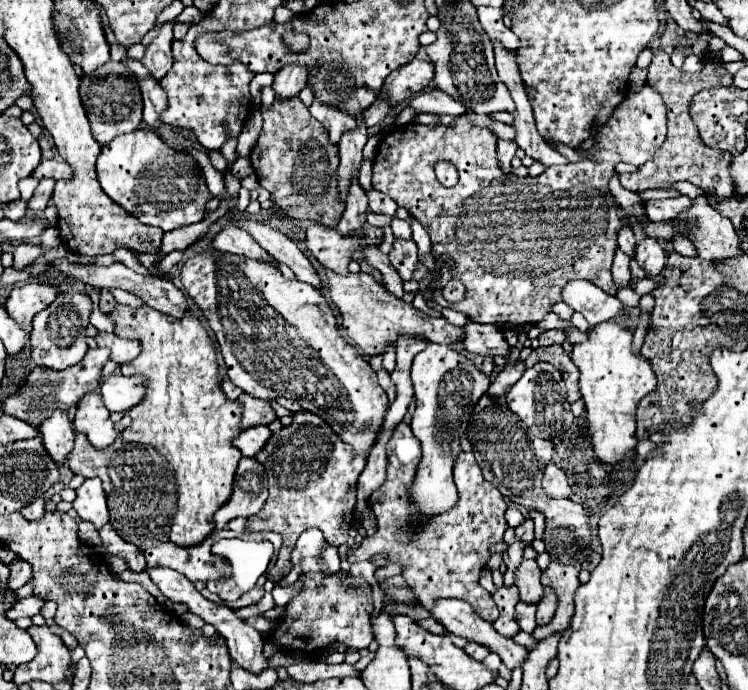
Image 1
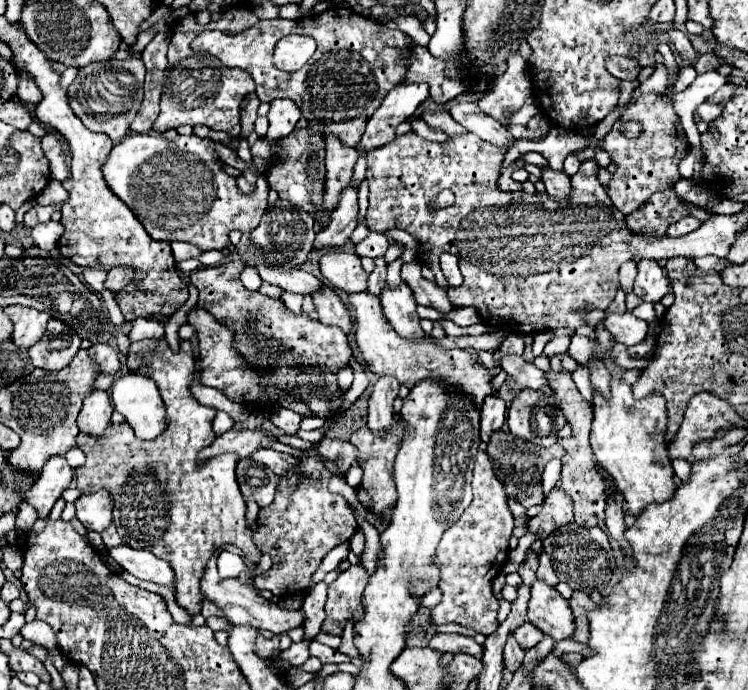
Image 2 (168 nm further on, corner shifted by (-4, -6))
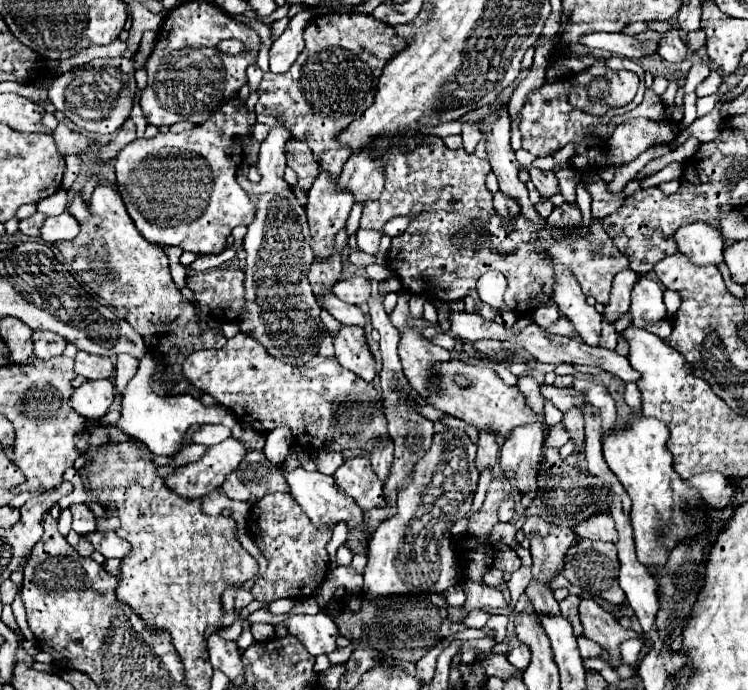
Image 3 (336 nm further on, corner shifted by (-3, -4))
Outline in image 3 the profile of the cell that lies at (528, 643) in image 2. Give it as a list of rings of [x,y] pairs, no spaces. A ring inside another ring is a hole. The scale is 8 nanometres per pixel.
[[[518,643],[508,655],[508,661],[516,667],[516,669],[526,669],[528,667],[528,663],[530,663],[530,649],[528,649],[528,645],[524,645],[524,643]]]

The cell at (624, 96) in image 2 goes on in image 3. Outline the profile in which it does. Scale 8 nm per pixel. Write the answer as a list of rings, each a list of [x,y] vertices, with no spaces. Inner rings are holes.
[[[569,143],[565,147],[560,149],[557,152],[557,154],[553,156],[556,161],[556,165],[553,171],[557,172],[557,171],[564,169],[568,165],[568,161],[570,157],[574,154],[574,152],[575,152],[575,148],[572,143]]]

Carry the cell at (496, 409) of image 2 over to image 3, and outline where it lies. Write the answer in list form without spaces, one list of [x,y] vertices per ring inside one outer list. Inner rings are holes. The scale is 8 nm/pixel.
[[[480,431],[480,435],[478,435],[476,467],[482,469],[482,467],[494,467],[494,465],[498,465],[498,455],[500,455],[500,447],[496,443],[496,435]]]

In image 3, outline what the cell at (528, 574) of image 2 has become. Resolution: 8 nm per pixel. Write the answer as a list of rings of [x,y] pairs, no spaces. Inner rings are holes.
[[[536,579],[530,581],[530,585],[526,587],[526,595],[532,601],[536,613],[552,613],[552,615],[560,615],[560,607],[558,601],[552,595],[552,589],[546,585],[538,585]]]

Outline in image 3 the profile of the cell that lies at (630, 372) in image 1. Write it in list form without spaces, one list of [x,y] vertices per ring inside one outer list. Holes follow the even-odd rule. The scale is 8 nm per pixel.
[[[634,409],[626,427],[618,431],[612,429],[602,437],[604,459],[632,499],[630,521],[634,527],[636,555],[650,571],[664,565],[672,545],[684,537],[696,537],[696,533],[706,531],[706,517],[700,513],[700,493],[698,489],[684,485],[680,475],[672,469],[672,455],[666,449],[668,437],[668,427],[664,427],[662,421],[644,417],[642,411]],[[658,533],[664,533],[662,541],[658,541]]]

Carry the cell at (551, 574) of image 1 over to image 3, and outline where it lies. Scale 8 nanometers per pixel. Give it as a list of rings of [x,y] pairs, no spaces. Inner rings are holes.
[[[582,599],[580,601],[580,621],[584,627],[584,637],[596,641],[600,647],[608,649],[612,665],[620,665],[620,641],[632,639],[638,633],[634,629],[626,629],[622,627],[616,617],[608,611],[604,611],[596,601],[592,599]]]

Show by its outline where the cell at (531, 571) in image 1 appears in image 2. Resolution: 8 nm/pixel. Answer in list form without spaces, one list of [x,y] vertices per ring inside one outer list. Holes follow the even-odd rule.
[[[539,579],[531,587],[527,619],[555,641],[571,639],[575,631],[573,613],[569,609],[567,599],[563,599],[559,591],[555,591],[553,587],[545,585]]]

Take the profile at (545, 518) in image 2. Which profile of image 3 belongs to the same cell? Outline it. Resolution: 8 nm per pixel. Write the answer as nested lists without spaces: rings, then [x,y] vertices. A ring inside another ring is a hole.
[[[538,515],[528,517],[522,531],[530,541],[530,553],[534,557],[532,575],[540,583],[548,583],[548,579],[560,573],[564,565],[564,553],[576,541],[576,533],[570,527],[560,527],[556,523],[544,521]]]

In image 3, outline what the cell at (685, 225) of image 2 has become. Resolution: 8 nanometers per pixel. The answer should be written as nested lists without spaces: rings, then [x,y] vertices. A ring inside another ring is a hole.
[[[708,223],[684,225],[674,233],[678,251],[696,265],[718,265],[724,257],[722,233]]]

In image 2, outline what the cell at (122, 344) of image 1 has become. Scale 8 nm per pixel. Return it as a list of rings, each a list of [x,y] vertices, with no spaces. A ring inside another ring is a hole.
[[[91,345],[87,353],[101,373],[115,375],[119,371],[119,365],[121,365],[119,353],[111,345]]]

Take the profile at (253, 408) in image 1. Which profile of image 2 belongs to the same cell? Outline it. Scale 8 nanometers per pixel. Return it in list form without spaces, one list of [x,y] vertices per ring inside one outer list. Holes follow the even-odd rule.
[[[257,429],[257,431],[227,431],[223,437],[217,437],[209,447],[205,447],[199,453],[197,463],[205,463],[211,457],[217,457],[221,453],[231,453],[231,451],[239,459],[245,459],[261,447],[273,447],[273,450],[285,452],[297,458],[300,458],[302,453],[300,450],[279,443],[277,439],[269,437],[263,429]]]

